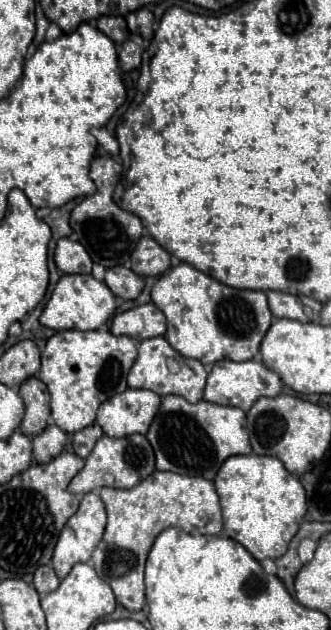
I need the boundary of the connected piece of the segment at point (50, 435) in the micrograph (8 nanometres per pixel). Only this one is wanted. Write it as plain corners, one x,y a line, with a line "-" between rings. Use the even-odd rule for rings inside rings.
49,425
43,433
33,437
33,457
37,463
47,463
57,457
67,443
67,435
57,427

